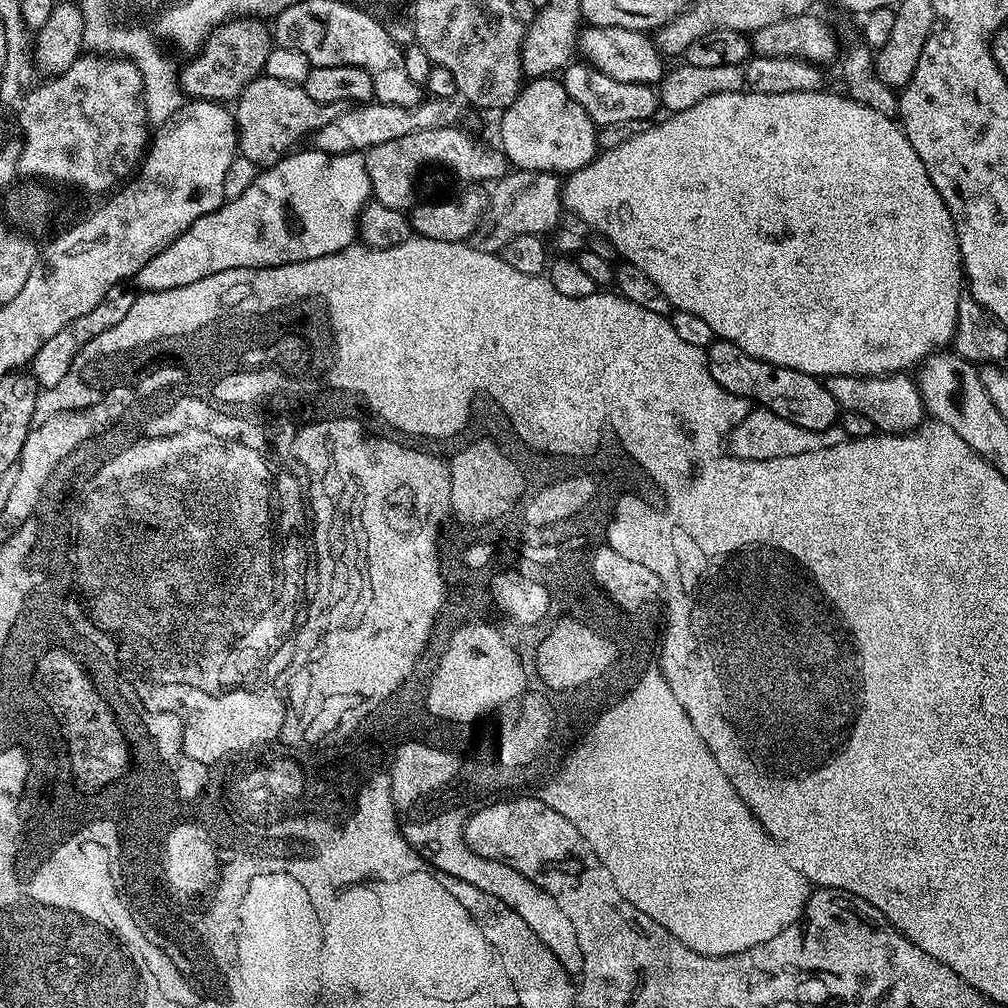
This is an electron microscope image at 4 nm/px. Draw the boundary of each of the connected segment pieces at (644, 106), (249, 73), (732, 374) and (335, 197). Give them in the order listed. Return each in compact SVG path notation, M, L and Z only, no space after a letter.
M573 62L563 69L562 83L566 94L574 103L582 106L592 123L600 128L626 122L648 122L658 112L658 92L655 87L618 82L610 78L610 74L602 74L602 70L587 62Z
M233 18L218 25L189 59L193 60L179 69L178 79L183 95L192 100L235 101L247 84L261 76L273 47L274 37L263 19Z
M713 339L706 351L708 369L714 382L718 382L718 386L722 386L730 394L741 396L743 400L761 408L768 408L803 429L826 430L837 423L836 415L841 415L842 409L836 403L834 394L830 394L827 383L821 382L817 377L748 356L729 340Z
M317 150L293 151L272 167L257 171L242 198L234 198L215 208L210 214L198 218L166 250L162 250L134 277L140 292L174 290L178 286L190 286L190 282L207 280L210 274L235 268L273 268L283 264L306 262L310 258L322 258L326 254L351 248L358 240L358 221L364 208L370 203L372 187L364 156L360 152L332 155Z

